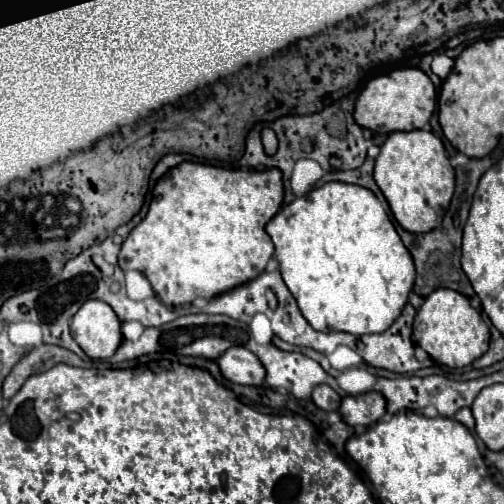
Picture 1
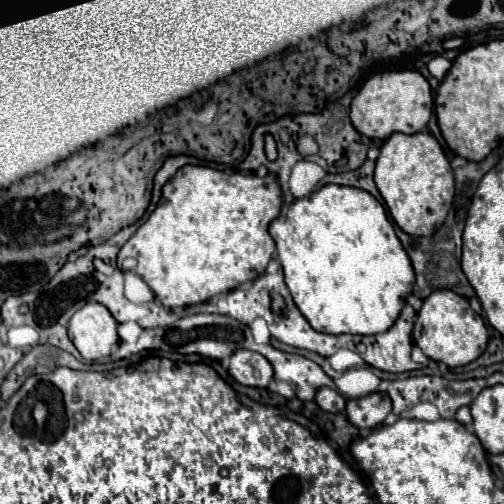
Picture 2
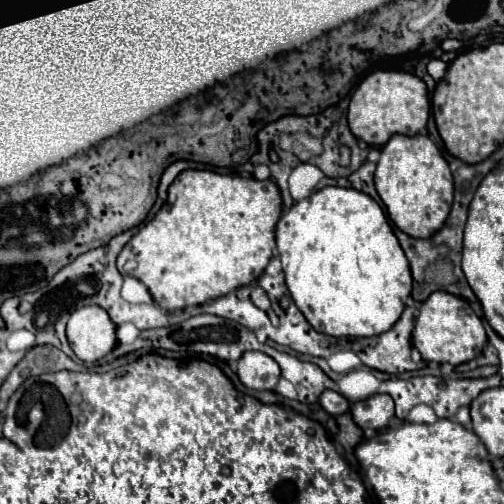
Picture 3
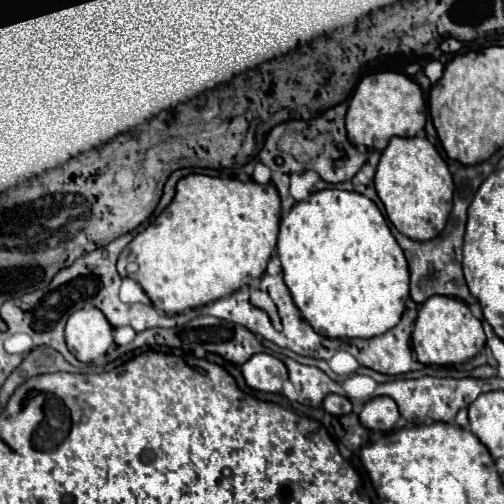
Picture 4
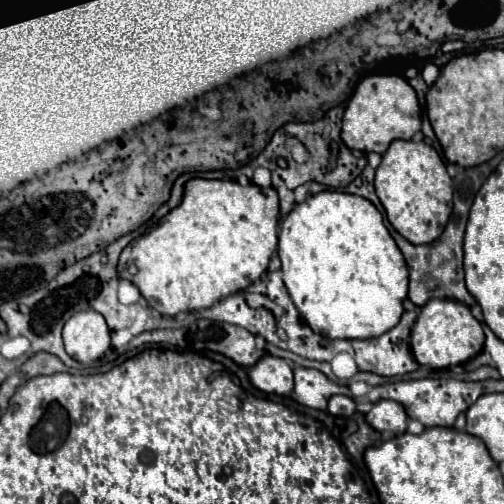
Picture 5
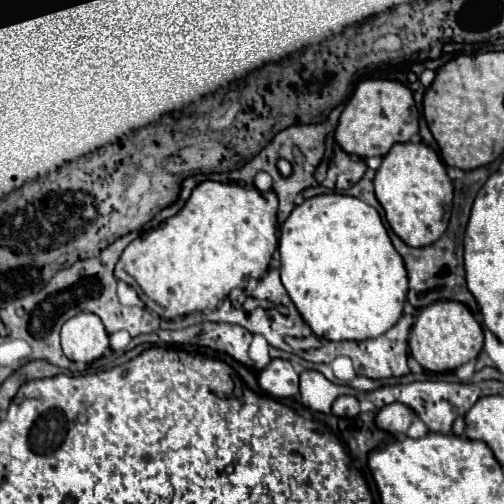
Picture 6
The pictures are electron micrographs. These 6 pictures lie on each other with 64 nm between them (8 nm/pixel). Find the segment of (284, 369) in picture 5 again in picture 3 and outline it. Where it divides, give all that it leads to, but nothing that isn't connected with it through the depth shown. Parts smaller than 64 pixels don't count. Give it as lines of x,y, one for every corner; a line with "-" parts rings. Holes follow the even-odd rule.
246,352
238,360
238,376
246,388
274,390
280,376
280,366
264,352

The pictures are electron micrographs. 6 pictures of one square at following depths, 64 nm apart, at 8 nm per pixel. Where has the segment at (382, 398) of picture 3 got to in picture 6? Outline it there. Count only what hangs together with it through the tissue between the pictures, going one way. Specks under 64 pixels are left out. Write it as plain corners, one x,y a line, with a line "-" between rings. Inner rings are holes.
390,404
378,410
376,424
390,434
402,436
406,434
414,418
416,418
416,412
412,412
412,408
404,408
404,404

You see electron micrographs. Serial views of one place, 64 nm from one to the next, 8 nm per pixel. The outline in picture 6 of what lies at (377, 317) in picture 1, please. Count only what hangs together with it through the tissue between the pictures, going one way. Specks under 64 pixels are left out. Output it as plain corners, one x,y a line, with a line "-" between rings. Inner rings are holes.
322,194
296,206
280,228
280,276
294,306
312,328
326,340
368,340
384,334
402,316
408,294
406,268
394,250
378,212
354,196

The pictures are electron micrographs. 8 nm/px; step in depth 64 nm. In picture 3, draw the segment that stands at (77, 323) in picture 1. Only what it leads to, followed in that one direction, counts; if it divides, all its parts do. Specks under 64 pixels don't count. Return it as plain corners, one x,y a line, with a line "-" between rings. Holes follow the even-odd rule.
84,306
76,310
66,328
70,348
82,362
96,362
116,344
116,326
100,306

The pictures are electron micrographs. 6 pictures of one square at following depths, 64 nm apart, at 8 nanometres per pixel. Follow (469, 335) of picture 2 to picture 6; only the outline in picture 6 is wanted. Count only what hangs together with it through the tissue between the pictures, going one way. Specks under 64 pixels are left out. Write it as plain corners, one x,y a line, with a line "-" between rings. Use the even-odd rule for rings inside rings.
440,300
420,310
410,336
410,354
428,372
444,374
478,358
484,346
482,328
462,302

